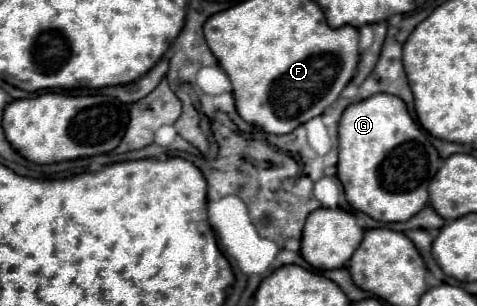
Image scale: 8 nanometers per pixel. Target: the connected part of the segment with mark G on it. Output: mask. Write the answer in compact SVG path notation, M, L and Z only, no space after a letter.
M377 93L359 103L351 103L343 111L339 121L337 177L353 209L383 223L407 221L427 205L427 185L437 173L439 163L437 149L399 97Z

